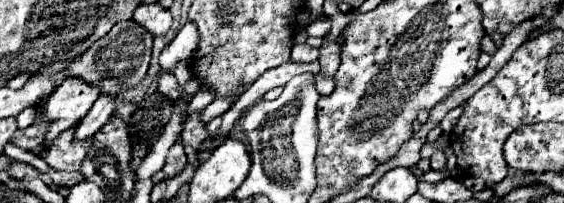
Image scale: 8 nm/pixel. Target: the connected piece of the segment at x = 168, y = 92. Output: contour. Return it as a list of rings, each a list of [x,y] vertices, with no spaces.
[[[169,72],[161,74],[161,78],[159,78],[159,92],[161,92],[163,98],[175,102],[175,100],[179,98],[179,84],[177,84],[177,78],[175,78],[173,74],[169,74]]]

